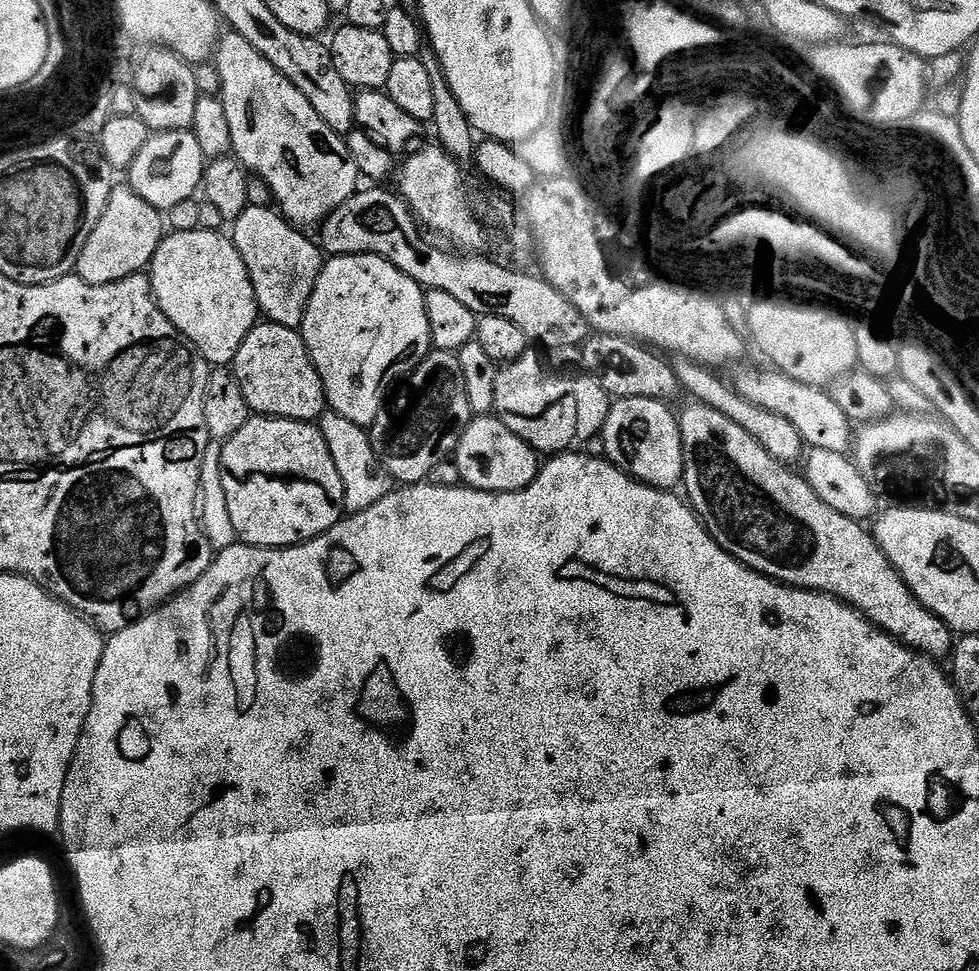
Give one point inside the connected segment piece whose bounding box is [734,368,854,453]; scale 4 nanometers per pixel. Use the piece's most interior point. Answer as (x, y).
(820, 422)

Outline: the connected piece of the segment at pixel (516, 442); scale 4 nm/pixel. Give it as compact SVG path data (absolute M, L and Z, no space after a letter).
M495 415L478 416L471 420L458 442L454 459L458 466L458 474L461 481L469 488L477 488L483 492L517 492L534 482L534 478L540 473L542 460L538 453L529 444L522 442L514 430L506 430L506 426L497 420Z

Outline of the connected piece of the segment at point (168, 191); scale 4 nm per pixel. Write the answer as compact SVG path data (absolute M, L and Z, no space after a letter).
M190 130L187 132L158 132L149 135L146 146L126 173L127 183L150 206L167 210L178 206L178 202L193 199L201 191L204 182L206 161L198 138Z

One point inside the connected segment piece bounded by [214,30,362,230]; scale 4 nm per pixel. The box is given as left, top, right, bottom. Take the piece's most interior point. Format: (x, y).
(278, 137)

